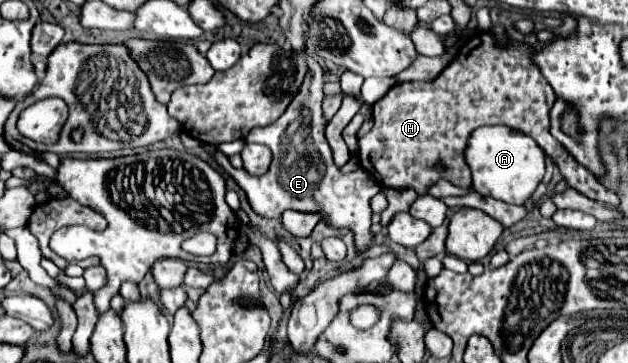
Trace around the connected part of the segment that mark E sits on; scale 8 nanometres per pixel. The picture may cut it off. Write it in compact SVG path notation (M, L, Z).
M303 54L307 60L307 76L299 88L299 92L295 94L295 98L291 100L291 104L287 106L285 114L275 120L273 124L265 126L265 128L255 128L255 142L257 144L265 144L271 148L273 152L273 162L267 174L263 176L251 176L245 170L235 170L229 162L227 156L221 154L219 150L215 150L215 158L217 162L225 168L227 174L231 174L237 184L247 192L247 198L253 206L253 210L265 218L279 218L285 210L303 210L303 212L323 212L323 218L337 228L351 228L355 232L355 244L357 250L363 252L369 248L371 244L371 206L369 200L381 190L381 186L375 182L375 178L359 168L355 172L351 172L351 178L345 178L345 174L341 174L341 170L333 164L333 156L331 156L331 148L325 140L325 118L323 118L323 110L321 110L321 102L323 102L323 70L321 66L309 58L307 54Z

